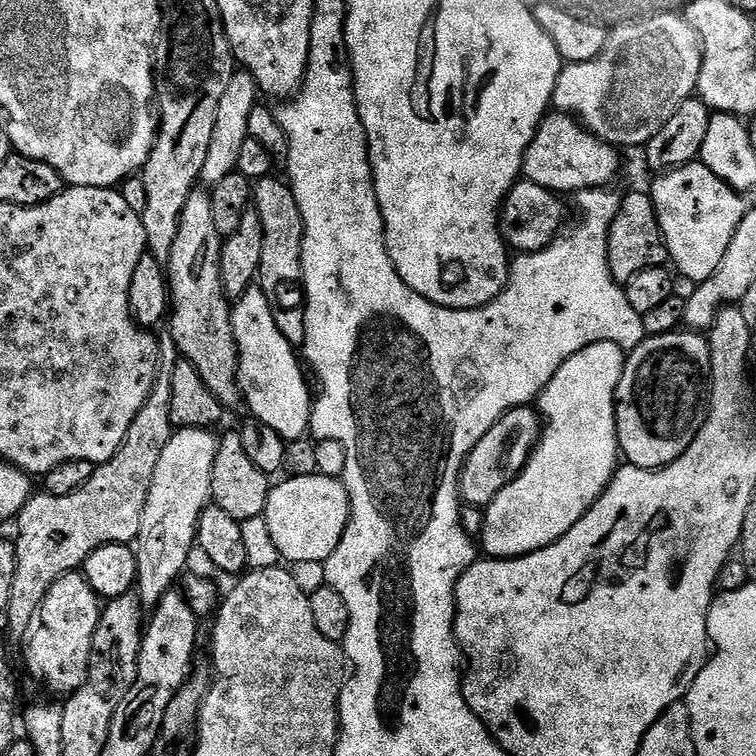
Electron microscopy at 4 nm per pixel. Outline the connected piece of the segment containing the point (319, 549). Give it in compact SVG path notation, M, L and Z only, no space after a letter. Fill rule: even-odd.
M317 474L308 477L288 476L268 493L268 505L263 518L269 524L281 561L318 562L330 558L342 542L342 534L352 513L348 491L343 479Z

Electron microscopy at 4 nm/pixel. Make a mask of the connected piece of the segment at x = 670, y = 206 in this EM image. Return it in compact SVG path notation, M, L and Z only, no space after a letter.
M699 162L684 164L655 179L656 185L650 188L650 195L671 263L676 263L675 271L680 271L691 282L709 280L722 258L726 258L730 238L734 238L734 230L738 230L742 222L745 197Z

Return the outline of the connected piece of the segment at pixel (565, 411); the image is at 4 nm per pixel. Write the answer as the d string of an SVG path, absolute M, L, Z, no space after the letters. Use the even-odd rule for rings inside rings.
M607 340L606 342L598 342L594 346L586 346L586 350L578 350L578 354L574 354L568 361L558 370L558 374L554 374L552 381L544 387L544 391L538 397L538 412L543 420L542 435L536 449L532 451L532 457L528 460L528 465L524 467L518 474L518 478L514 478L514 482L510 482L503 490L492 499L484 513L484 526L482 531L482 541L484 540L484 548L489 557L492 558L515 558L517 556L529 556L531 552L542 550L546 546L550 546L558 538L562 538L566 534L566 530L570 530L574 525L585 516L594 506L594 502L598 502L598 498L606 490L606 486L616 475L618 461L621 459L620 443L616 441L616 387L622 378L622 370L626 359L625 349L620 348L614 342Z

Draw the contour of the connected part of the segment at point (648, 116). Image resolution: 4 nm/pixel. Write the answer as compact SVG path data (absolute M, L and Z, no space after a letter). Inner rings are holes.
M656 13L655 16L629 22L625 25L617 25L611 29L611 32L605 39L603 50L600 51L594 59L591 59L590 62L578 64L567 63L561 69L558 82L554 86L552 108L565 115L576 117L586 130L605 143L611 144L617 148L623 148L623 146L640 146L640 148L642 148L657 136L659 130L662 130L662 127L665 126L666 122L673 117L675 110L678 110L678 106L680 106L682 102L691 99L691 96L697 91L701 76L701 64L703 61L704 53L700 35L692 26L690 26L687 17L684 17L681 13Z

